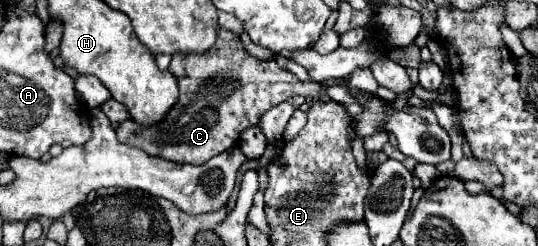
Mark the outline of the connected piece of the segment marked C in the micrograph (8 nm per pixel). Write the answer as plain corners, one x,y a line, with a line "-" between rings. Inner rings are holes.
219,28
217,42
211,52
189,56
173,54
169,72
179,82
179,100
165,114
165,118
153,126
143,126
135,120
127,120
119,124
115,132
119,142
179,164
203,164
209,158
229,150
237,144
243,130
259,122
261,112
267,112
269,108
293,96
315,100
321,94
329,92
333,100
347,107
353,118
361,110
357,99
346,86
333,85
325,90
317,82
301,82
291,72
279,68
275,60
257,60
247,54
239,36
225,28

